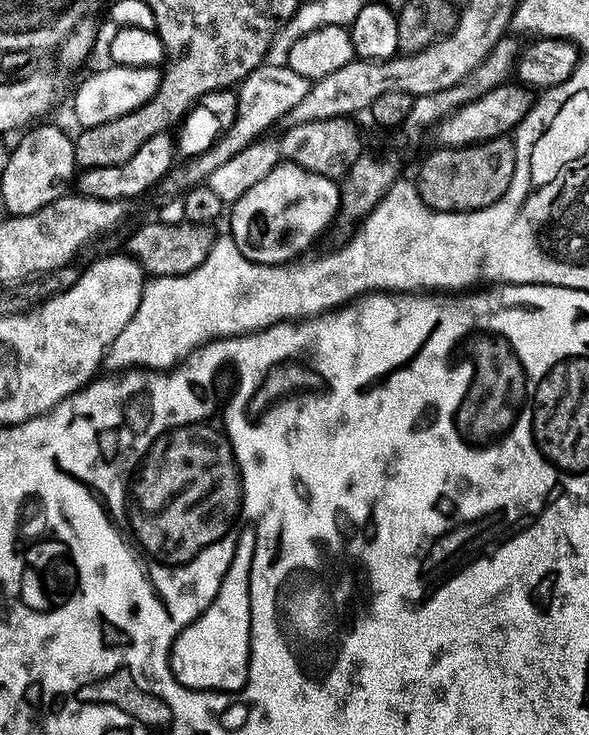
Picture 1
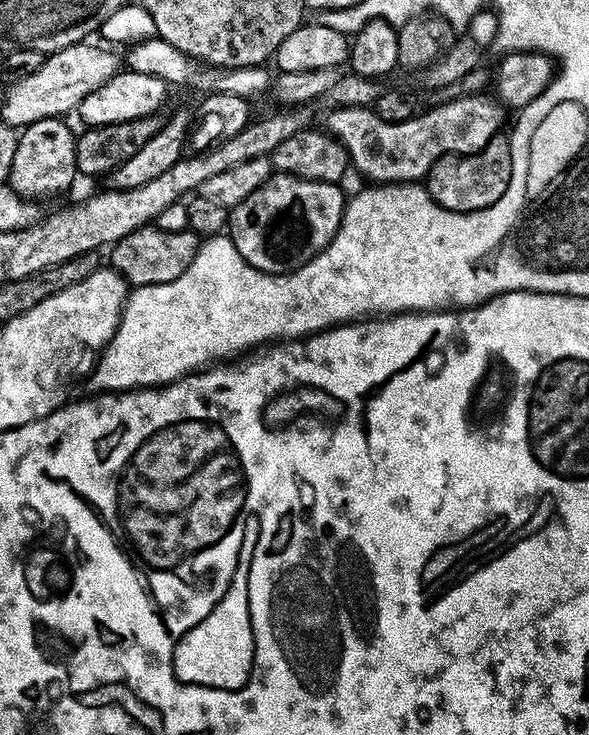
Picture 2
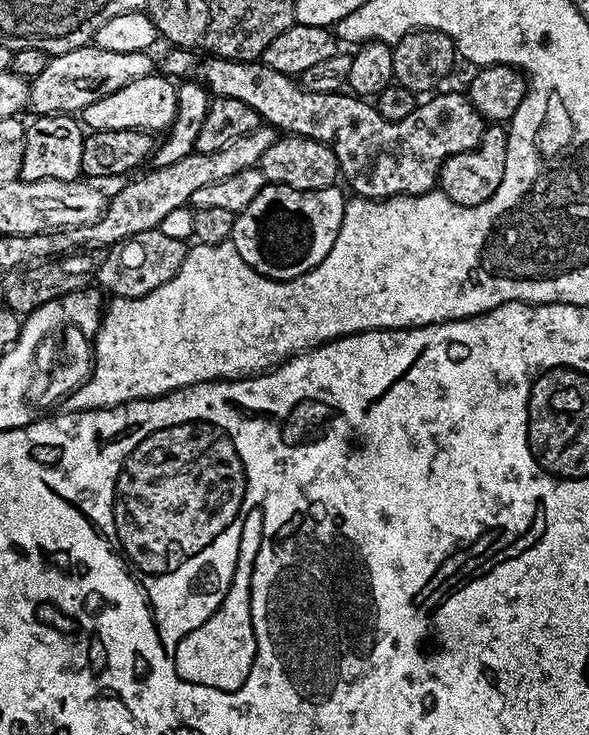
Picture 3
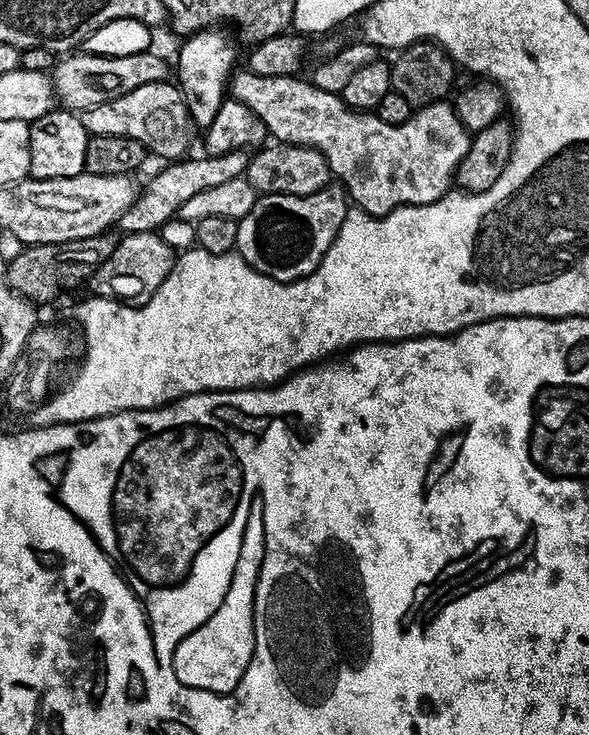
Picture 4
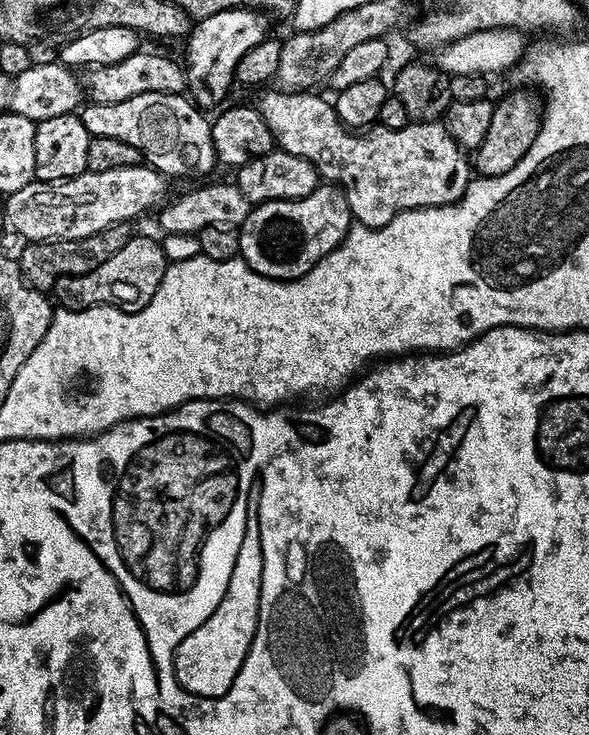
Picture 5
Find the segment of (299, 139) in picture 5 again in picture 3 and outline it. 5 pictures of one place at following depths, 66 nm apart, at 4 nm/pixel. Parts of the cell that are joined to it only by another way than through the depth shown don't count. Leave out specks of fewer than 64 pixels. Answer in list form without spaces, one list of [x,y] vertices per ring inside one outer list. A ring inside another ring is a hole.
[[[207,59],[197,66],[196,72],[213,97],[238,98],[238,102],[246,102],[246,106],[254,109],[263,123],[271,124],[281,133],[314,138],[330,146],[330,150],[334,150],[334,158],[338,158],[340,163],[343,183],[349,189],[352,187],[351,191],[355,195],[364,196],[367,200],[386,200],[390,196],[421,196],[433,191],[437,187],[445,158],[477,148],[486,127],[484,117],[474,110],[463,91],[441,91],[439,94],[429,95],[425,104],[424,101],[417,103],[414,114],[402,118],[402,122],[390,122],[378,115],[367,99],[355,94],[343,96],[345,93],[340,90],[328,93],[308,92],[293,77],[278,74],[278,70],[270,70],[270,66],[263,62]]]

